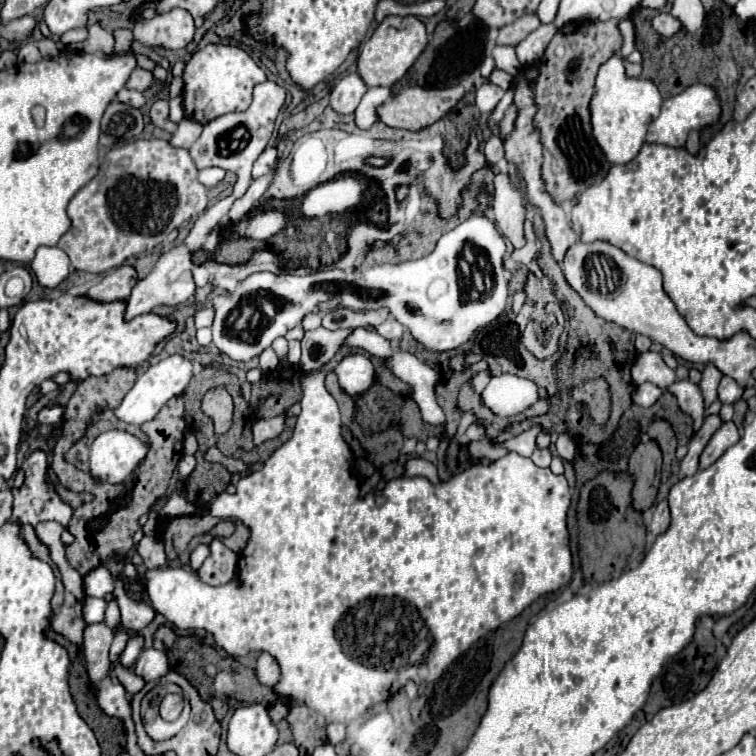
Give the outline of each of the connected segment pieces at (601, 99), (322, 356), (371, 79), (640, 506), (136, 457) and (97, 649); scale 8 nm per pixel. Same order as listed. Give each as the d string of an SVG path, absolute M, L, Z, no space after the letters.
M619 56L609 58L599 68L595 94L591 98L591 124L597 144L611 164L627 164L639 154L647 128L661 110L661 102L663 98L659 94L659 88L651 80L625 76L625 66Z
M315 328L305 332L301 340L301 362L299 366L305 372L319 370L323 364L331 362L333 356L341 350L347 336L351 336L355 328L343 328L343 330L327 330L327 328Z
M387 16L373 32L373 36L363 44L357 68L367 86L393 86L419 58L427 46L425 24L417 16Z
M655 442L639 444L629 458L629 474L633 476L633 508L645 512L655 504L659 474L661 474L661 450Z
M107 430L95 438L89 452L89 474L109 484L125 482L145 460L149 444L125 430Z
M91 624L85 628L85 660L87 672L93 682L99 682L109 676L111 660L109 660L109 646L113 642L113 632L107 624Z

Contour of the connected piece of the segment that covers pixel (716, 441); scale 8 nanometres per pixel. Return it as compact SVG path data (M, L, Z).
M725 422L725 424L711 436L711 440L707 442L705 450L701 452L699 468L705 470L707 466L711 466L711 464L713 464L729 446L733 446L737 440L739 440L737 426L735 426L733 422Z

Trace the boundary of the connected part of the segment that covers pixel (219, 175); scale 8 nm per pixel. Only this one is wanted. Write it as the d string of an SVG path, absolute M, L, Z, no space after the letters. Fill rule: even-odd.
M209 168L209 170L201 170L199 172L199 182L205 184L207 188L211 188L211 186L219 184L223 180L223 176L225 176L225 170L221 170L221 168Z

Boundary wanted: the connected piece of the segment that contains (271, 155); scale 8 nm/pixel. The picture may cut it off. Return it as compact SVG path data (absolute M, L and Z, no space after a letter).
M267 148L267 150L257 158L257 162L253 164L253 172L251 172L253 178L259 178L259 176L267 174L267 172L271 170L275 158L277 158L277 150L275 150L275 148Z

